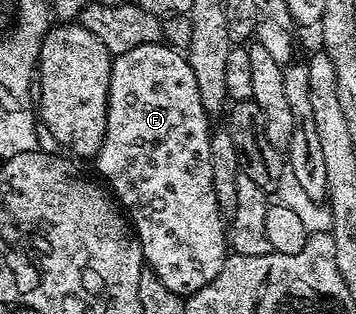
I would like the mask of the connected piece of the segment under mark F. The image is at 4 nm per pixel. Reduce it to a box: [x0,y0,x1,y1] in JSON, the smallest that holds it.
[94,41,230,297]

